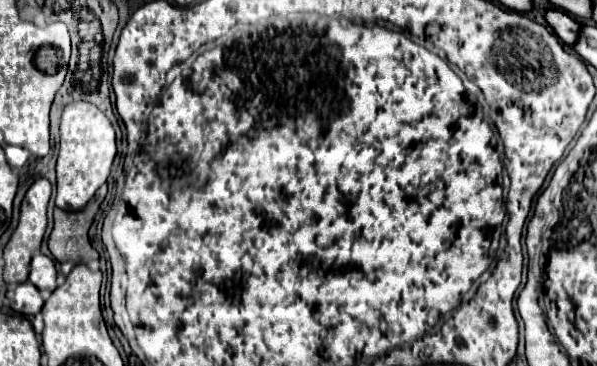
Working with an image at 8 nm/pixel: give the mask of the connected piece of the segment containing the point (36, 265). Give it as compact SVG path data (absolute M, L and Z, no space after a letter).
M35 253L33 261L31 261L31 271L29 271L29 281L45 293L55 291L57 283L55 283L55 263L51 257L43 255L43 253Z

